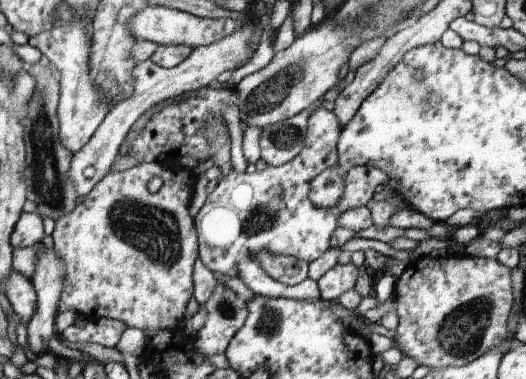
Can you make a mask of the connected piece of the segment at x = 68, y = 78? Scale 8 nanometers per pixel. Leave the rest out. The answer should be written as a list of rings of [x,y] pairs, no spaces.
[[[83,19],[65,27],[50,27],[29,38],[30,46],[35,46],[43,54],[43,58],[50,63],[60,76],[60,94],[57,106],[59,120],[60,142],[72,154],[78,152],[96,132],[100,123],[109,112],[109,105],[105,102],[104,93],[93,84],[89,73],[89,54],[91,35]]]

